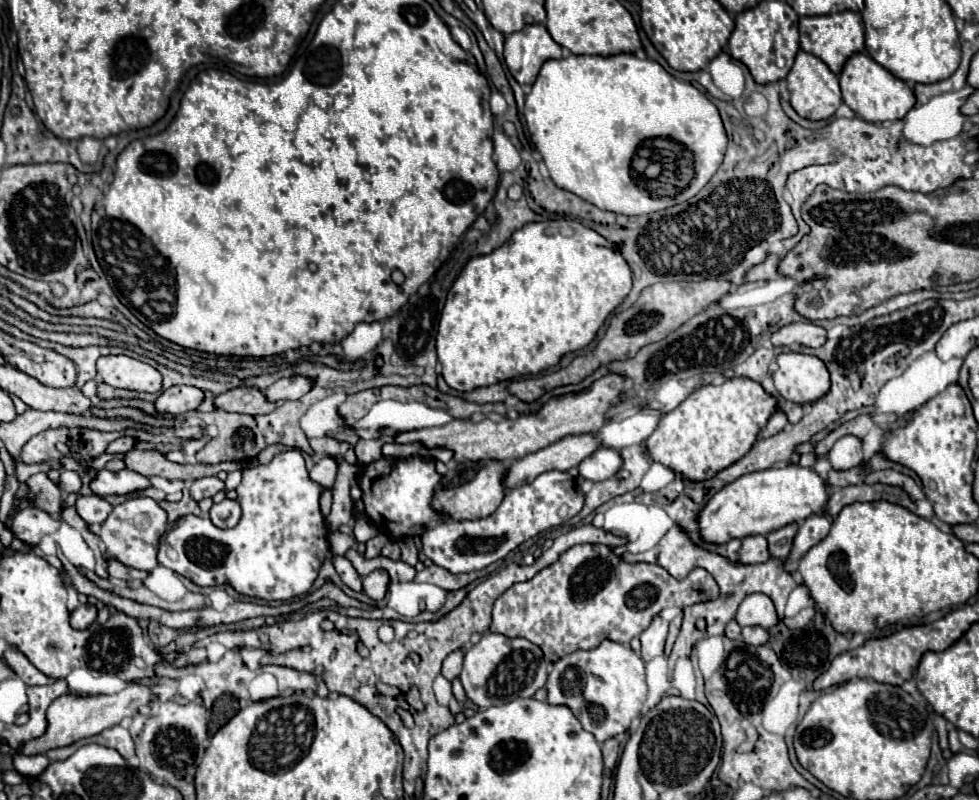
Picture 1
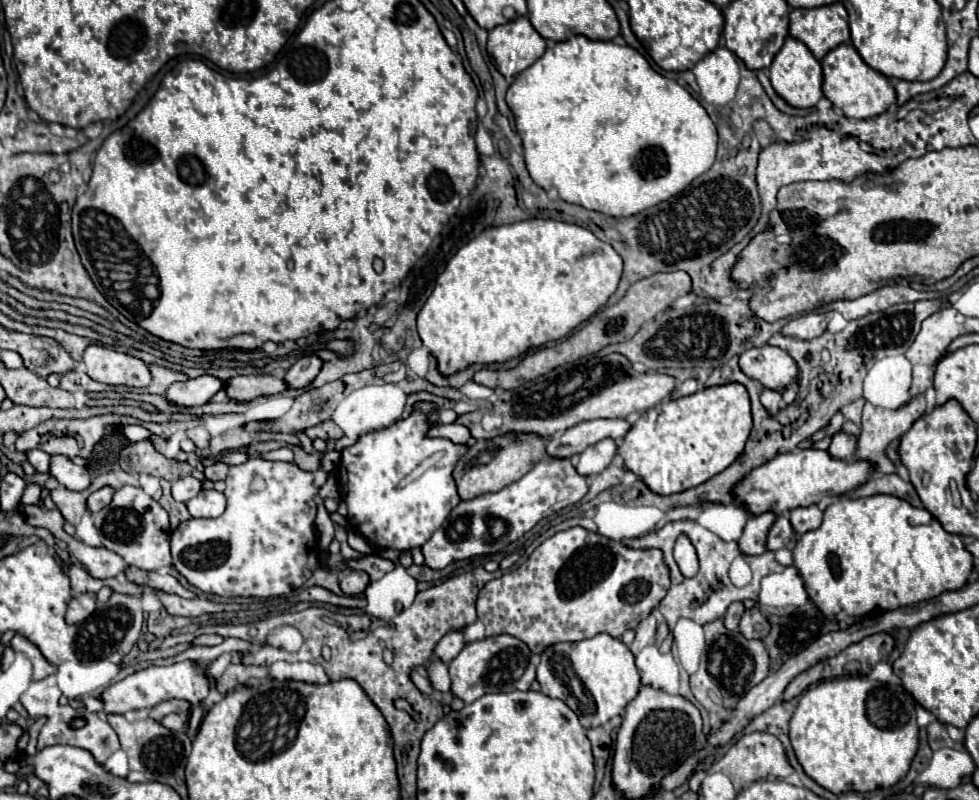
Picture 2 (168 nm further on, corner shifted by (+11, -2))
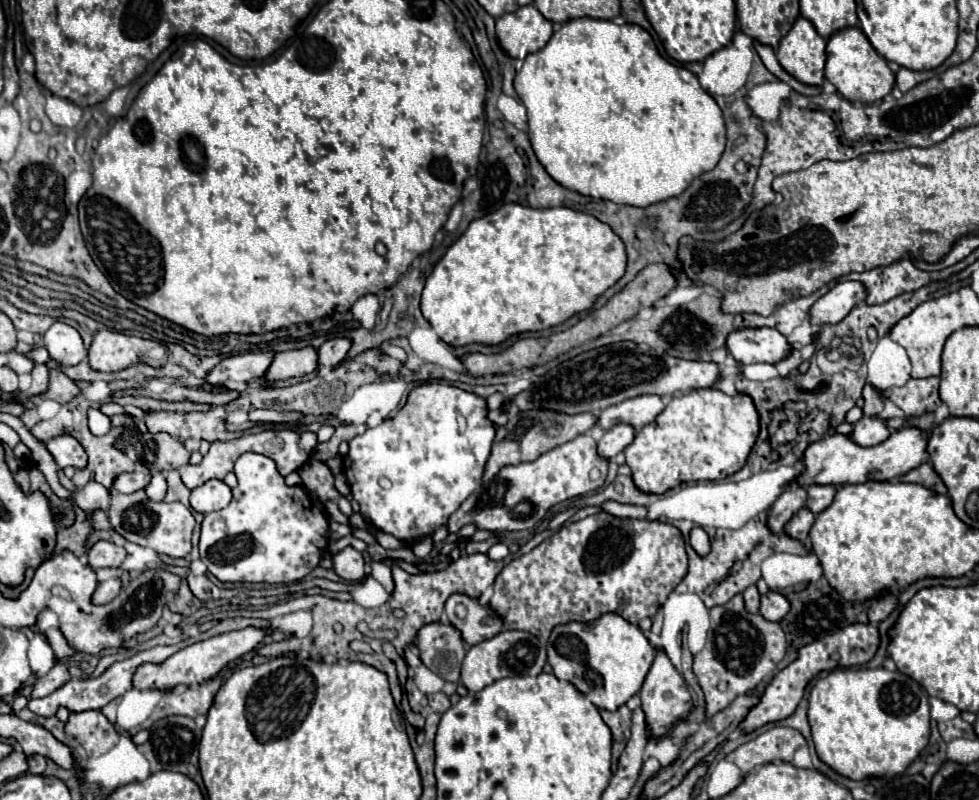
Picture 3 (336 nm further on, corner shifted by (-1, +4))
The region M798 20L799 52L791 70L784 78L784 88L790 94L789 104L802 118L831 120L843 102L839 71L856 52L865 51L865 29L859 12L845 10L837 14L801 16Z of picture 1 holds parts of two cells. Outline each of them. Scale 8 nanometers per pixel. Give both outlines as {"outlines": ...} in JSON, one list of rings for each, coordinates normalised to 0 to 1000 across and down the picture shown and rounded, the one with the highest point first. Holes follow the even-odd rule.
{"outlines":[[[[863,13],[863,15],[855,15],[855,18],[818,20],[816,23],[816,61],[841,75],[853,93],[857,94],[857,89],[862,85],[867,70],[884,64],[884,36],[877,15]]],[[[822,63],[814,65],[810,84],[801,98],[800,105],[807,118],[806,130],[819,148],[849,150],[861,128],[856,93],[848,88],[841,75]]]]}

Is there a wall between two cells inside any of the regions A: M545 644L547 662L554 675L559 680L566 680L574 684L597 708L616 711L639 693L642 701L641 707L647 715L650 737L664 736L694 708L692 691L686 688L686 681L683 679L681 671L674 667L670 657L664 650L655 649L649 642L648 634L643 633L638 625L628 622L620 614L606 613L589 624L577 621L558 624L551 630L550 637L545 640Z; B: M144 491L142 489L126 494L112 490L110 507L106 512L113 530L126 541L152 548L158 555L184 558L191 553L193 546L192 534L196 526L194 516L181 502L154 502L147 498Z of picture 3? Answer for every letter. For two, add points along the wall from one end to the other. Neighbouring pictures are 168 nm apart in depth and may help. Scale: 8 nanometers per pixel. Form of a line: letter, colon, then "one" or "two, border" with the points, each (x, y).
A: two, border (656, 649), (652, 656), (651, 664), (639, 687), (639, 692)
B: one

